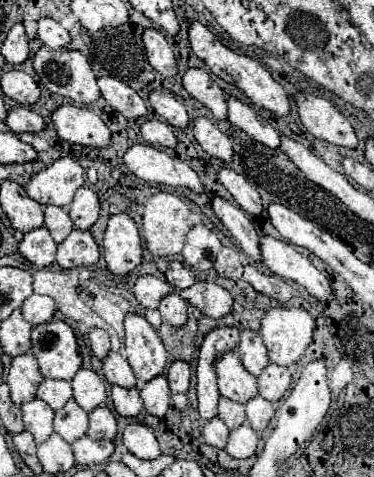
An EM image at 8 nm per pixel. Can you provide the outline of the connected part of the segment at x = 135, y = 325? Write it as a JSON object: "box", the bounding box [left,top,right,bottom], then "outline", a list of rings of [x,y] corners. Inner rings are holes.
{"box":[125,315,167,381],"outline":[[[141,315],[125,317],[125,345],[129,365],[139,381],[151,381],[165,371],[167,353],[161,337]]]}

